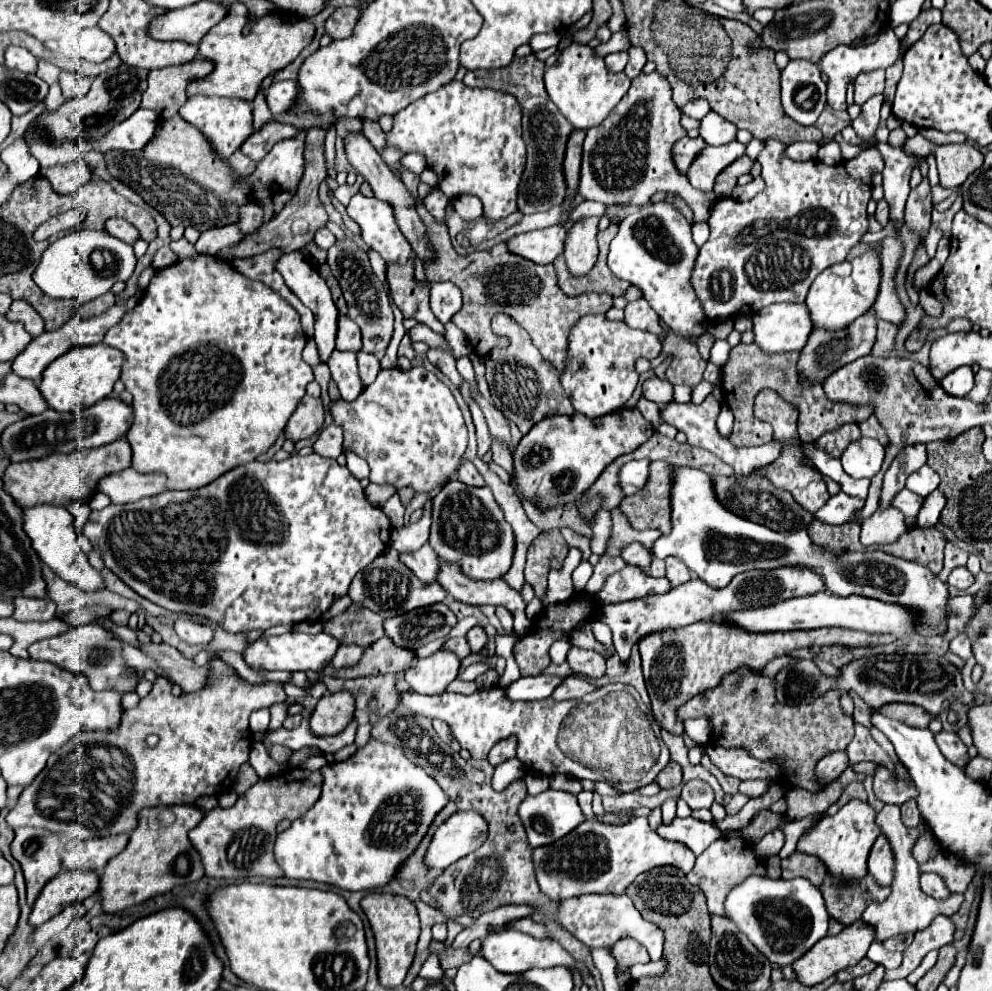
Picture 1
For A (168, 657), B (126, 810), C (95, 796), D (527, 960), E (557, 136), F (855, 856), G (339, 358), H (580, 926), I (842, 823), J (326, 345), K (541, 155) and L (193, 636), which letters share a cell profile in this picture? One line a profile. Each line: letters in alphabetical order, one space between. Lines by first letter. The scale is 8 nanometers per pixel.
A
B C
D
E K
F I
G
H
J
L

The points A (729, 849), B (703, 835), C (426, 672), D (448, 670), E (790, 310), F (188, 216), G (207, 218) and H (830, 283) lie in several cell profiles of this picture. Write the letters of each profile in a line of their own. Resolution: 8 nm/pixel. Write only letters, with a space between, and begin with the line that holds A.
A
B
C D
E
F G
H

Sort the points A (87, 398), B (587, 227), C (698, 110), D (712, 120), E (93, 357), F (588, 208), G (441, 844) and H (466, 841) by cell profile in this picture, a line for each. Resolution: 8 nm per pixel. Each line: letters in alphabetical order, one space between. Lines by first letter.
A E
B
C
D
F
G H

